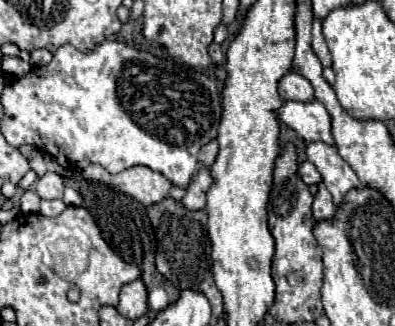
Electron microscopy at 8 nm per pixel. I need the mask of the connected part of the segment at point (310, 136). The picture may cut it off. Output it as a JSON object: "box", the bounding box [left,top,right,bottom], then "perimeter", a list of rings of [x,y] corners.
{"box":[277,101,333,145],"perimeter":[[[285,101],[277,111],[279,121],[295,129],[307,143],[323,141],[327,145],[333,145],[331,135],[331,117],[323,103],[319,101]]]}

